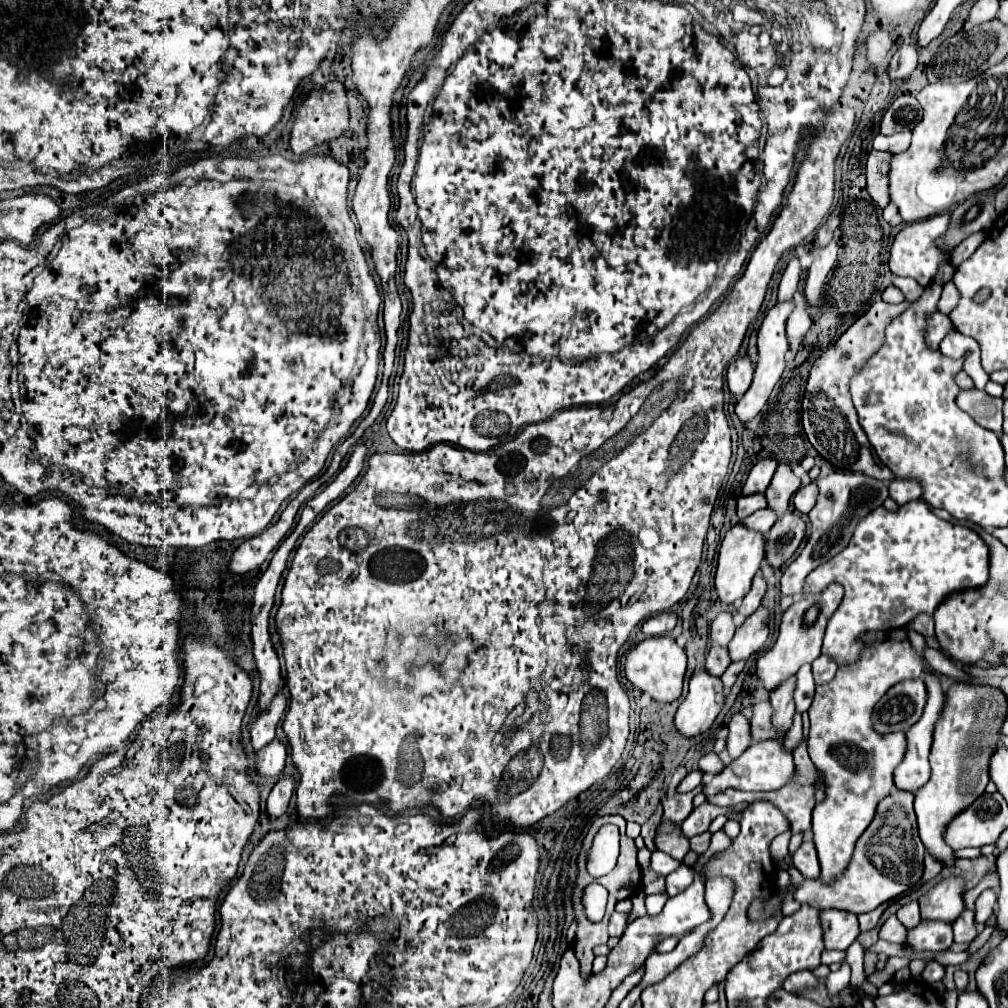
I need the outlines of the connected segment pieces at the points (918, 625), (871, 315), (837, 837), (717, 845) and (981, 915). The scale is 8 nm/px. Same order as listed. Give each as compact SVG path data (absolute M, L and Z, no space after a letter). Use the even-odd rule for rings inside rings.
M918 614L908 626L916 632L922 632L922 636L934 636L934 622L928 614Z
M882 300L874 302L870 306L870 310L864 316L860 316L840 336L840 340L834 346L830 346L816 360L814 368L810 370L806 396L802 400L802 424L804 424L810 444L818 450L818 454L840 470L862 472L862 474L882 480L882 482L892 482L896 476L886 466L876 464L870 442L868 442L862 426L858 424L848 384L850 384L852 374L860 372L860 368L868 362L868 358L874 356L876 350L880 350L884 328L908 306L910 306L908 302L902 302L902 304L886 304Z
M876 640L868 644L862 652L862 658L858 658L850 666L840 666L836 676L822 686L816 686L814 702L808 710L810 716L810 736L808 736L808 754L816 768L824 776L826 794L824 800L820 800L812 812L812 830L814 830L814 844L818 850L820 866L822 866L822 880L832 880L838 874L844 872L844 868L850 862L850 856L854 852L854 844L860 838L860 834L868 828L868 824L874 818L874 810L880 802L880 798L888 796L894 790L892 772L900 764L904 750L906 750L906 738L904 734L878 734L872 730L872 706L882 698L884 688L892 688L894 682L900 682L904 678L920 678L922 674L922 660L918 652L912 648L910 640Z
M723 829L712 834L709 849L699 855L697 862L693 866L694 871L701 872L704 864L716 853L727 849L731 844L731 839L725 834Z
M984 890L980 898L976 900L976 922L988 922L996 906L996 892L994 890Z

